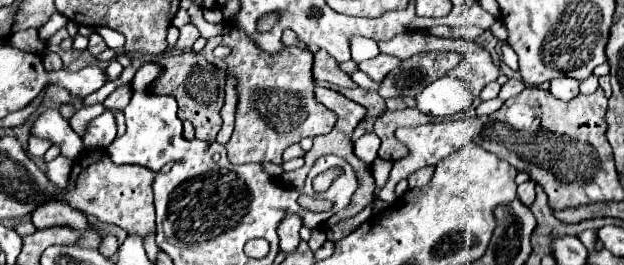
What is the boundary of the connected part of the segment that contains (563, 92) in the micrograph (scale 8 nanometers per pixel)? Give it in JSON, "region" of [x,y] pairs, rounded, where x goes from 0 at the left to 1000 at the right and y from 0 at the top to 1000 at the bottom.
{"region":[[[905,287],[902,294],[893,294],[893,302],[883,302],[880,347],[889,370],[896,370],[896,377],[912,385],[912,377],[918,377],[928,355],[928,309],[918,302],[918,294],[905,294]]]}

